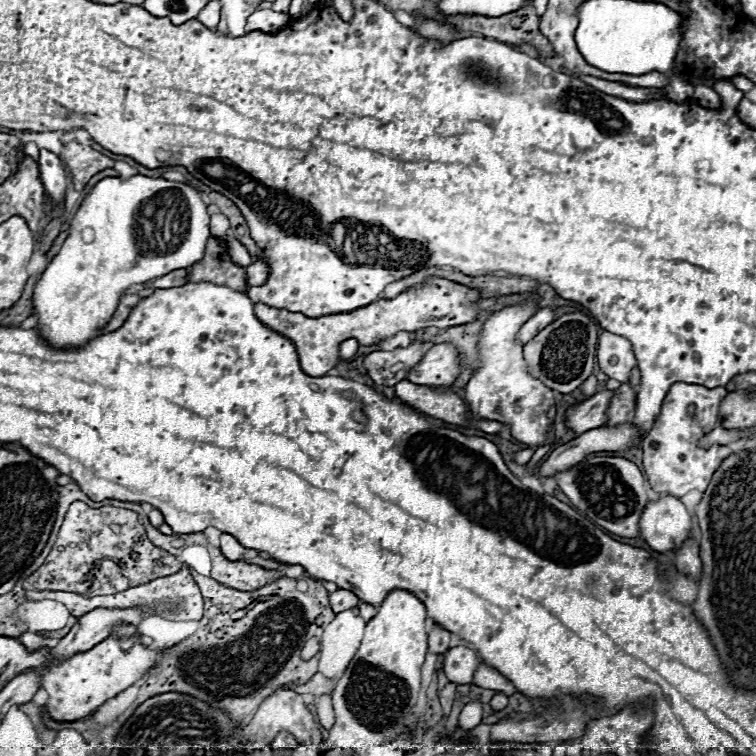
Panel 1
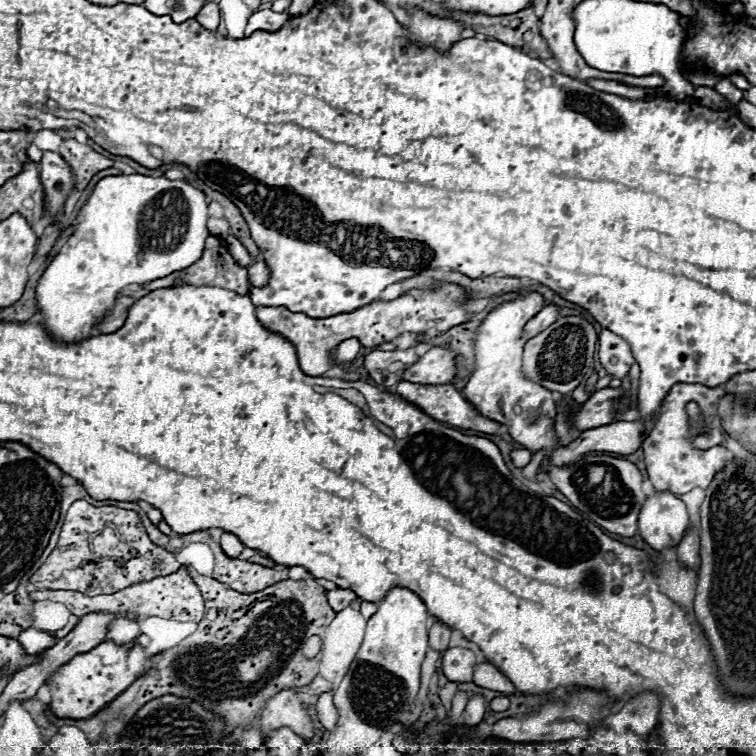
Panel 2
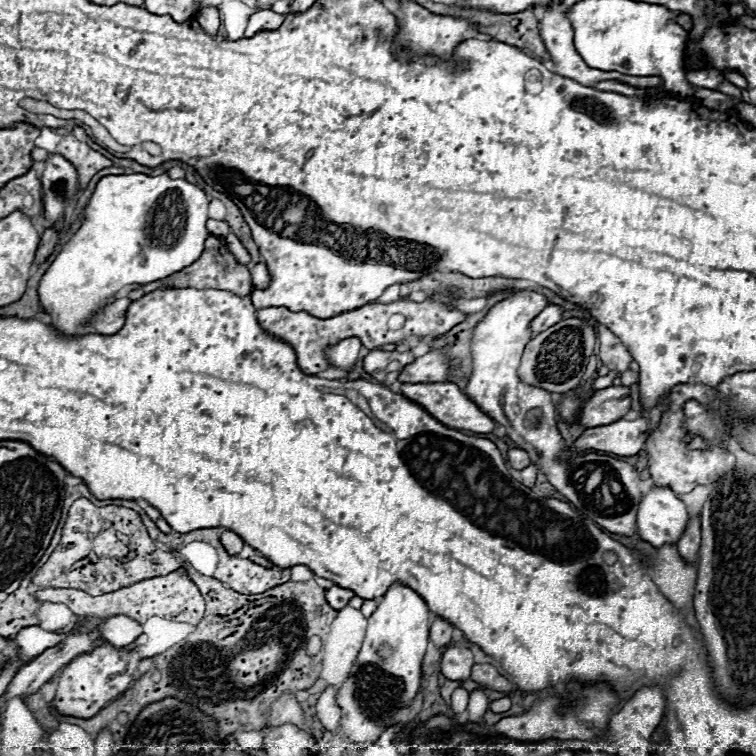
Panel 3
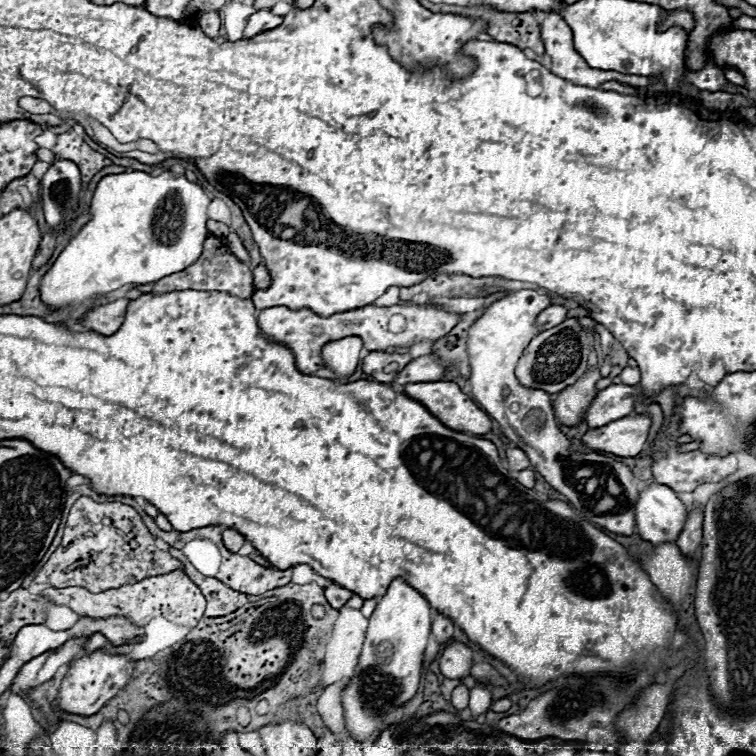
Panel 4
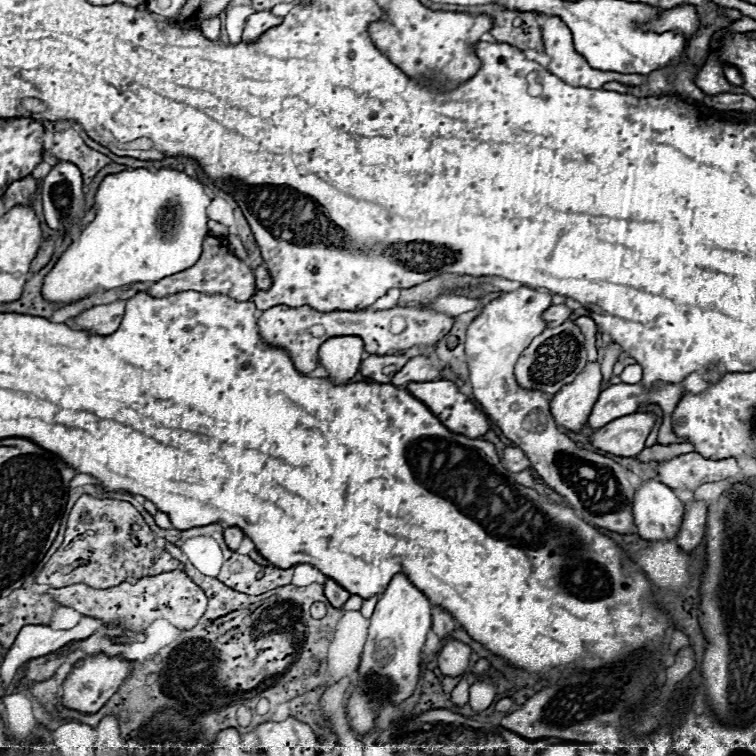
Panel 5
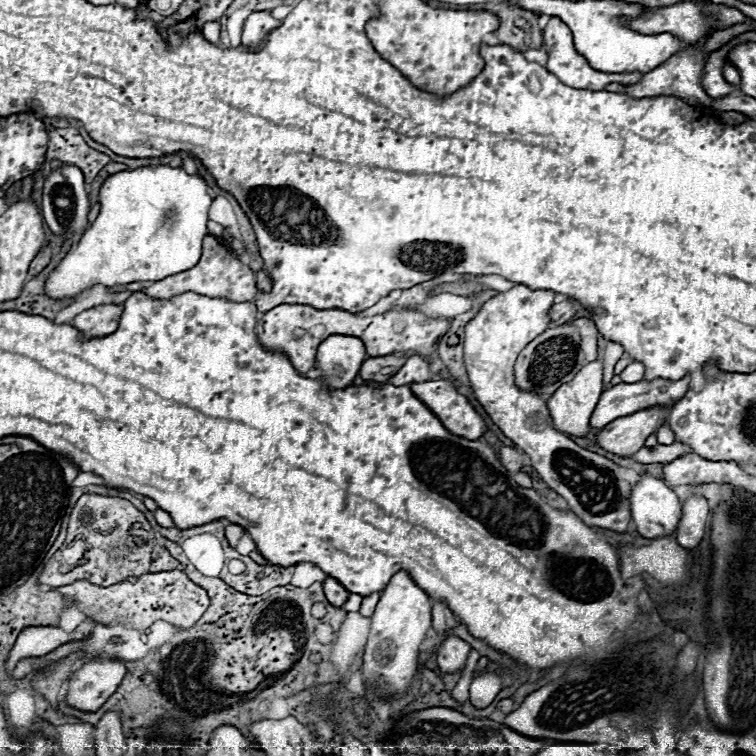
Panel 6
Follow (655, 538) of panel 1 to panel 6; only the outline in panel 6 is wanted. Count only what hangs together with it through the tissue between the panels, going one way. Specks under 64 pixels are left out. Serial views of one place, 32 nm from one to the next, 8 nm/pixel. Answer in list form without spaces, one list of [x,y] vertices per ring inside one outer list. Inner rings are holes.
[[[642,474],[630,492],[632,520],[644,538],[674,534],[682,504],[664,480]]]

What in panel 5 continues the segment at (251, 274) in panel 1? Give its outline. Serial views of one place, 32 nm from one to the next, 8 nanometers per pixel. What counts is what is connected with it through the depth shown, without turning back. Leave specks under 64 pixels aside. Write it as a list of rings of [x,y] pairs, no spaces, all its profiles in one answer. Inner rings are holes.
[[[260,266],[260,268],[256,268],[256,270],[254,270],[254,274],[256,274],[256,288],[258,288],[258,290],[270,290],[272,280],[270,280],[270,276],[268,276],[266,268],[264,268],[264,266]]]

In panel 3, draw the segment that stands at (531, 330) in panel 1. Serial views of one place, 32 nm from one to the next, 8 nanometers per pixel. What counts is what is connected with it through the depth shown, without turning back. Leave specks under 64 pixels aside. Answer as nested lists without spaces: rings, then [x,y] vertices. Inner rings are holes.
[[[550,304],[548,308],[544,308],[530,324],[532,328],[532,334],[540,334],[542,330],[550,328],[552,324],[558,324],[562,320],[562,314],[564,314],[564,308],[562,306],[556,306],[556,304]]]

